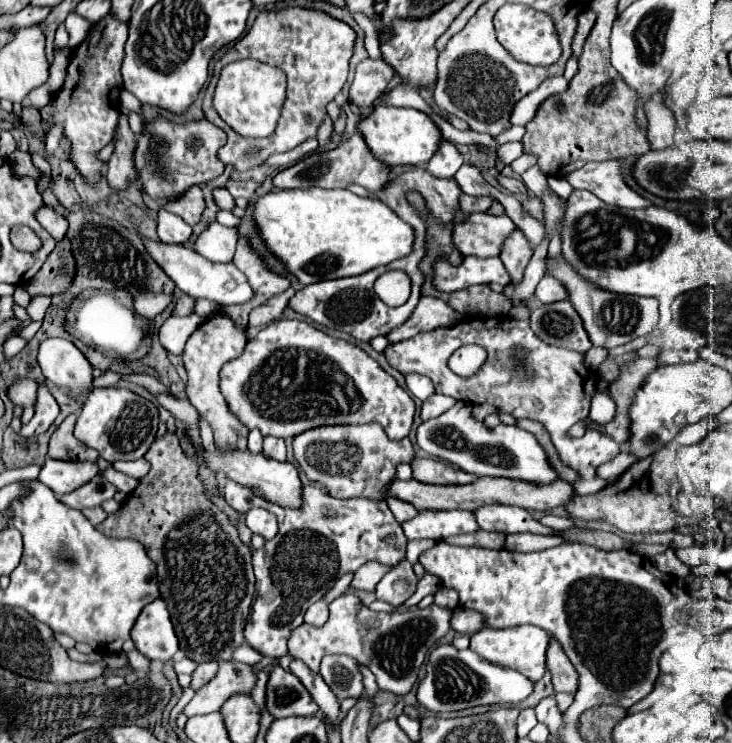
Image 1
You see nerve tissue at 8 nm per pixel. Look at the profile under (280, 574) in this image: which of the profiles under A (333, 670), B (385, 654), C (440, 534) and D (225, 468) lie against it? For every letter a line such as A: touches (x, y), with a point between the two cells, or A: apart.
A: apart
B: touches (289, 635)
C: touches (403, 532)
D: touches (264, 497)

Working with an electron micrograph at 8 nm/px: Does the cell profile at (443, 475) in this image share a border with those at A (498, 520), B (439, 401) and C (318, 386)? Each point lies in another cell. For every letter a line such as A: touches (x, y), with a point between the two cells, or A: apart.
A: apart
B: apart
C: apart

